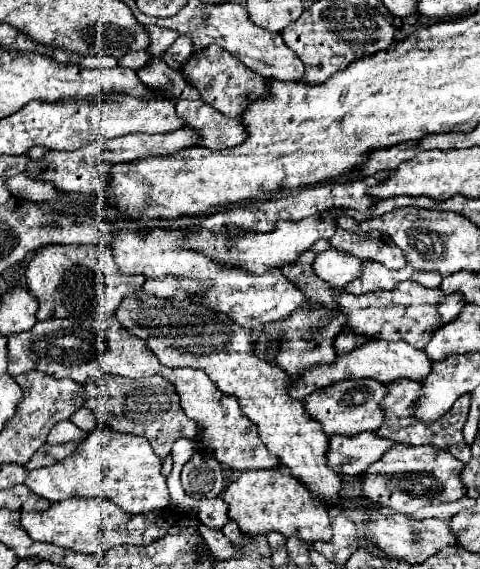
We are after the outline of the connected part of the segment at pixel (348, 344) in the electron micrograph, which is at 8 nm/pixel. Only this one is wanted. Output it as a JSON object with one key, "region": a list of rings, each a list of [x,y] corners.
{"region":[[[343,332],[343,334],[339,334],[339,336],[335,338],[335,352],[349,352],[349,350],[355,350],[359,344],[365,344],[365,340],[369,340],[369,338],[357,338],[355,334]]]}

